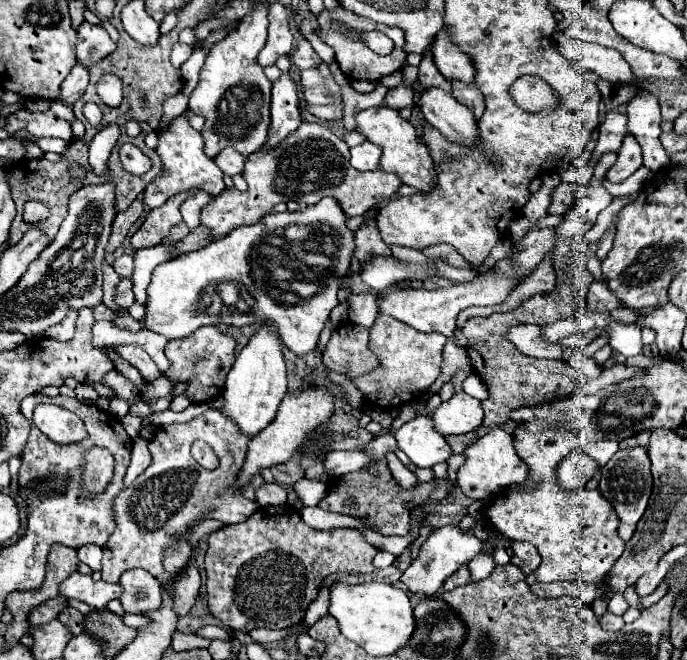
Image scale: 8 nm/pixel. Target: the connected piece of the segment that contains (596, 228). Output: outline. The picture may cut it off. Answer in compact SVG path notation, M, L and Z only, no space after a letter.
M640 191L636 193L630 193L630 195L622 195L622 197L616 197L614 201L603 211L601 211L597 217L596 223L584 236L583 245L587 245L591 242L597 242L606 232L611 225L614 217L624 207L626 203L635 201L640 195Z

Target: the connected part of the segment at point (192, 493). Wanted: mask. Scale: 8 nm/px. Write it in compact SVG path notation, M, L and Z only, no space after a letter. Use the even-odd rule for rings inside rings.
M209 408L188 423L158 427L148 443L152 463L114 499L116 531L104 545L102 579L118 583L120 575L134 567L142 567L150 575L160 577L164 573L164 551L176 547L194 521L218 519L224 525L244 523L258 505L246 499L234 481L244 465L250 441L248 435L240 435L240 427L236 427L232 419L226 419L226 415L215 408ZM198 439L206 441L216 453L218 467L214 471L204 469L190 455L190 447Z

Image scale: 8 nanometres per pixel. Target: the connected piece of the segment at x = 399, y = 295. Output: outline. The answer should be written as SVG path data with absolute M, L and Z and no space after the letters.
M490 273L482 279L482 281L474 281L474 283L466 283L466 285L456 285L456 287L448 287L448 289L436 289L436 291L396 291L396 293L388 293L380 299L378 303L378 311L382 315L390 315L398 321L404 321L412 327L416 327L418 331L430 333L442 333L450 339L454 339L454 321L458 317L458 313L470 305L498 305L502 303L502 299L506 299L510 295L510 291L518 285L518 281L510 281L504 277L490 277Z

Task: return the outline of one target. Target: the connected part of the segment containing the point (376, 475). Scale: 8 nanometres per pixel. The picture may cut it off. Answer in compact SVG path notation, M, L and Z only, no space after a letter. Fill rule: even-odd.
M380 435L378 439L370 441L364 447L364 453L372 457L372 463L368 467L362 467L360 471L354 471L340 479L334 479L328 485L328 493L318 503L318 507L326 509L326 511L336 511L336 513L348 511L348 515L364 519L366 525L370 525L374 531L378 531L382 535L408 535L408 515L410 515L408 503L424 503L430 497L430 493L436 489L436 485L440 485L440 481L444 481L448 477L448 463L434 467L436 477L432 481L418 483L414 489L402 489L400 483L392 477L392 473L388 469L388 461L386 461L388 451L396 451L396 441L392 435ZM346 497L354 497L358 505L346 507L344 505Z

